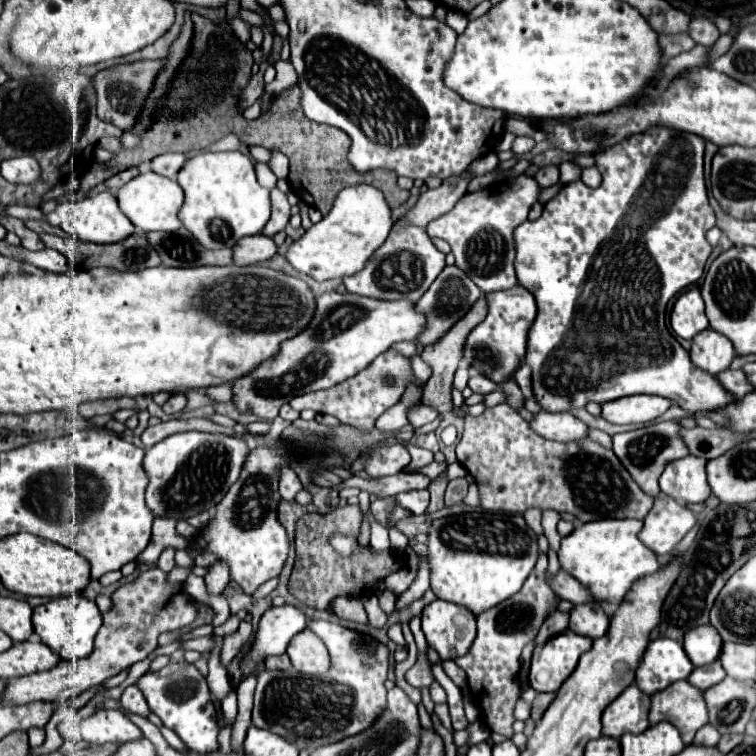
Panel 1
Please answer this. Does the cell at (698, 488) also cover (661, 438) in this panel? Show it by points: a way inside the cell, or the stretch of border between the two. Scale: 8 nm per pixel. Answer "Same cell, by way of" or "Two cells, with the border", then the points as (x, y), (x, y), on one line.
Two cells, with the border (662, 493), (659, 486), (659, 478), (664, 472), (666, 465), (690, 454)

